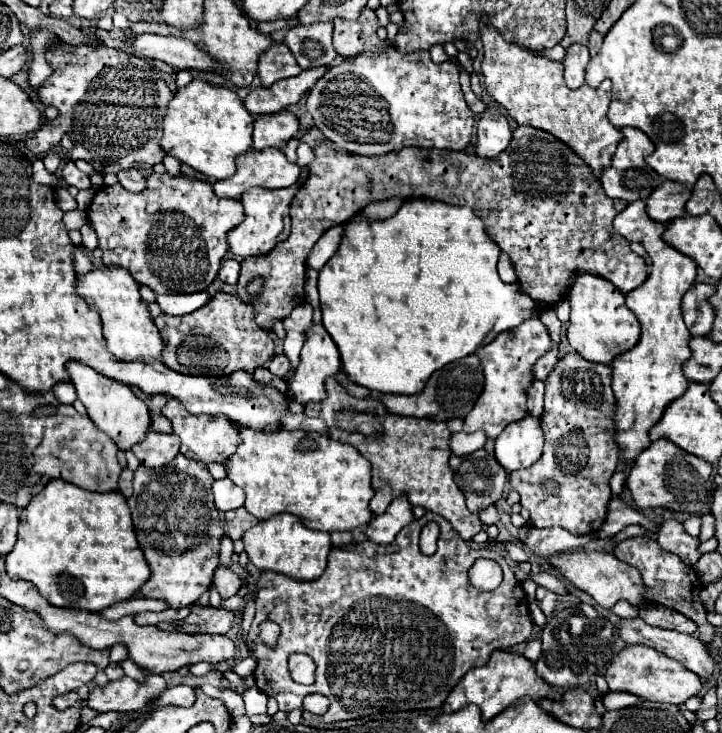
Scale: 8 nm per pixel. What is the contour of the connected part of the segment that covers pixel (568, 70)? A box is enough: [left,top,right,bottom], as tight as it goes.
[563,44,589,88]

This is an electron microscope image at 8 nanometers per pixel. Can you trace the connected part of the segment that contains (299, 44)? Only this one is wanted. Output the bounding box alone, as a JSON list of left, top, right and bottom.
[283,22,337,70]

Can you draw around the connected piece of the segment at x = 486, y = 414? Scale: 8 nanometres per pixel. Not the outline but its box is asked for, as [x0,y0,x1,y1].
[463,318,553,438]

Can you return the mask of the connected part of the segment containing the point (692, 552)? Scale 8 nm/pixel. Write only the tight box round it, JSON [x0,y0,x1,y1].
[655,520,699,566]

